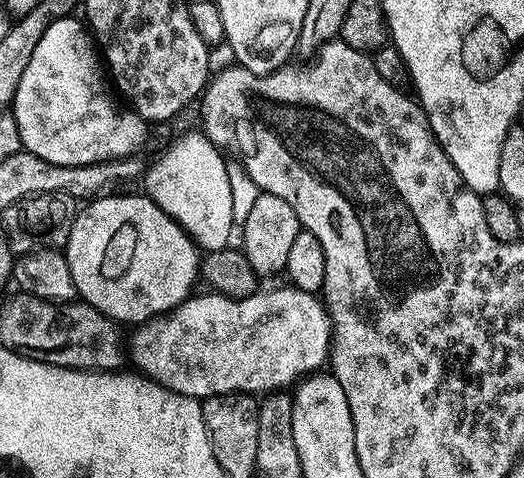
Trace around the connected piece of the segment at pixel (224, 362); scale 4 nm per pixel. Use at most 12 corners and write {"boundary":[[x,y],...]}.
{"boundary":[[314,292],[192,295],[134,329],[169,390],[265,394],[329,360]]}

